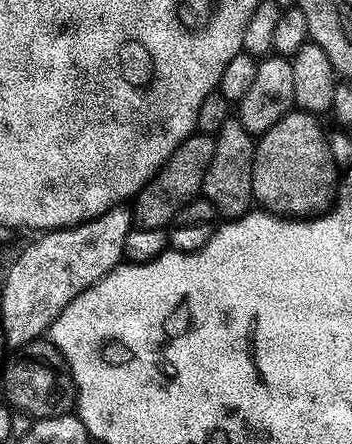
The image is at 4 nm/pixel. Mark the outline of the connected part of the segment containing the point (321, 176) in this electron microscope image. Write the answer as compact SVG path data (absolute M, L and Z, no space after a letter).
M291 111L284 115L284 119L280 119L280 123L268 127L268 131L257 138L254 147L254 162L252 163L252 191L254 192L254 201L262 204L259 206L265 212L298 219L303 215L317 214L331 198L330 184L334 181L336 162L330 155L327 130L322 130L322 125L318 121L321 120L315 114Z

